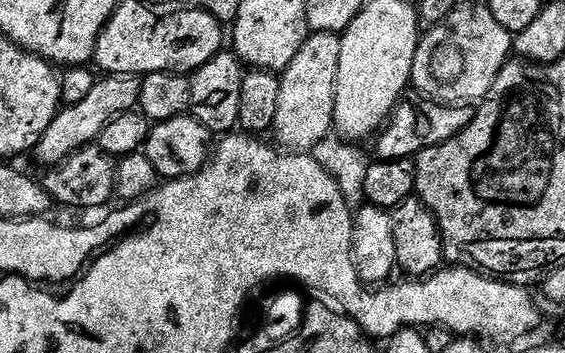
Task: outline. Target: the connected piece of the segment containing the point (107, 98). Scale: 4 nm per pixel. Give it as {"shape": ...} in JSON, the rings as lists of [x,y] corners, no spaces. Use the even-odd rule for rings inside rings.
{"shape":[[[105,75],[98,78],[95,89],[87,93],[87,98],[79,101],[79,105],[62,106],[57,112],[55,121],[51,121],[47,133],[39,137],[39,145],[35,148],[35,156],[42,163],[42,168],[48,169],[57,166],[71,153],[80,147],[96,144],[101,137],[101,130],[124,111],[131,111],[137,107],[141,79],[135,75]]]}

